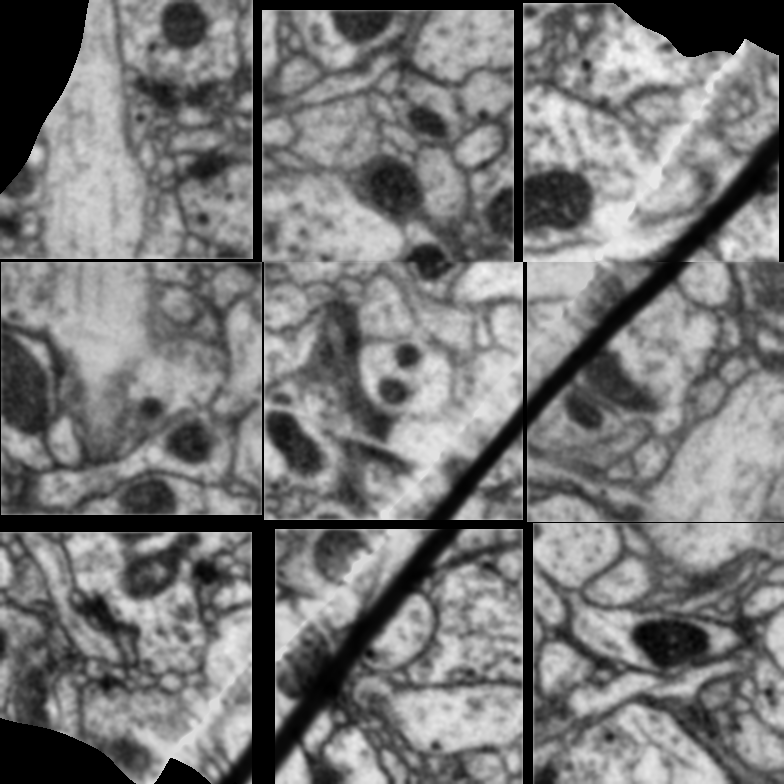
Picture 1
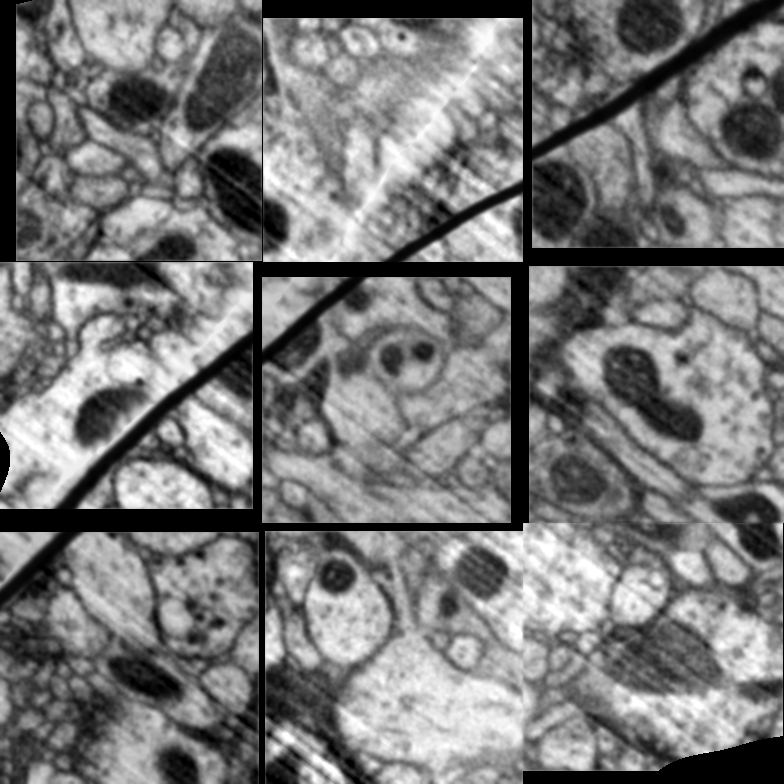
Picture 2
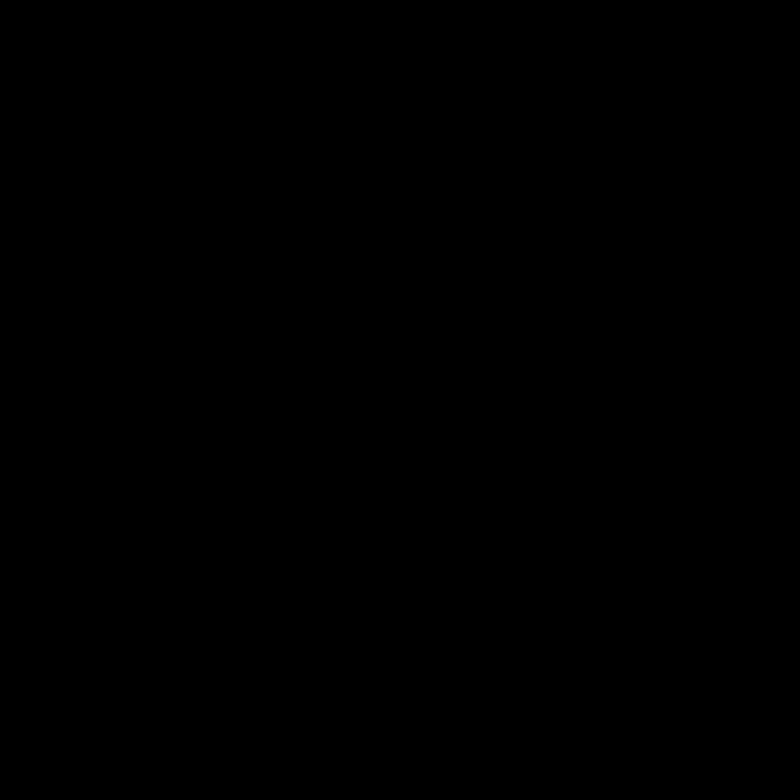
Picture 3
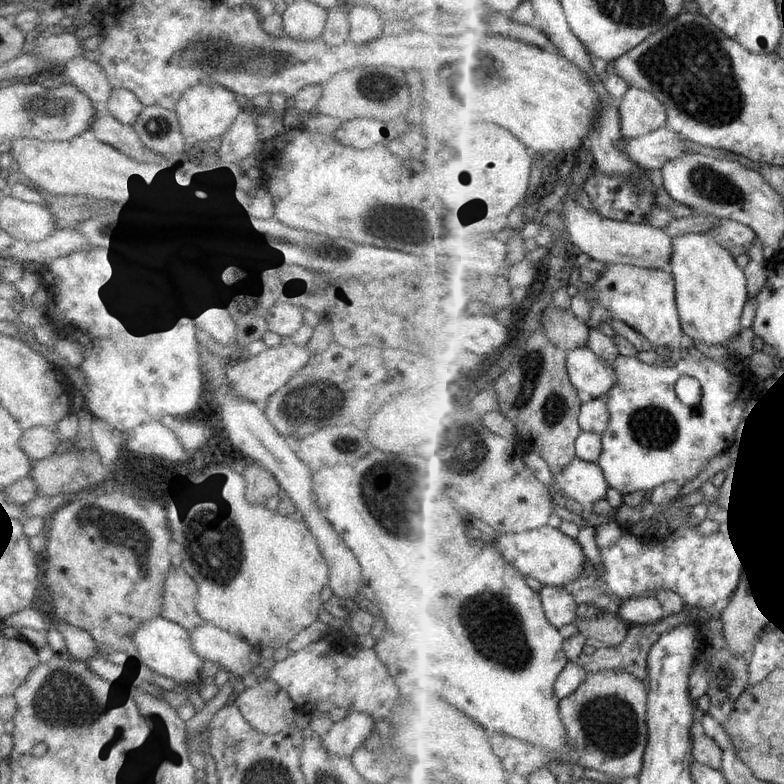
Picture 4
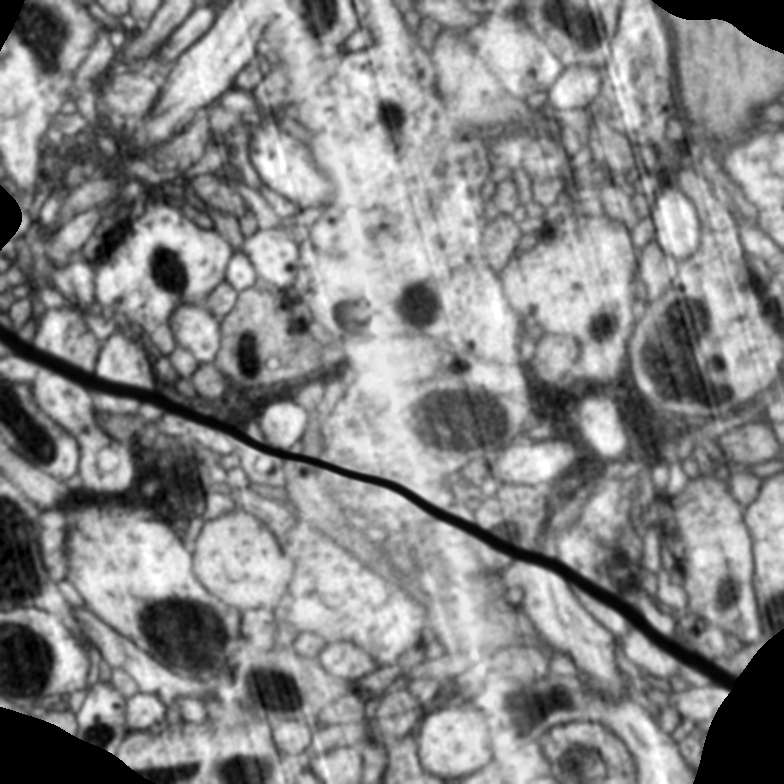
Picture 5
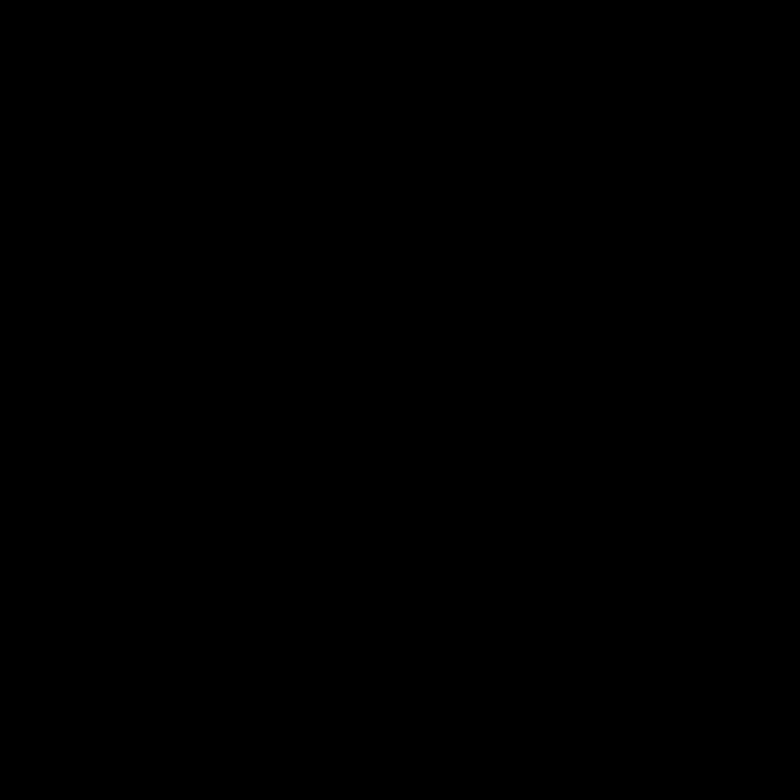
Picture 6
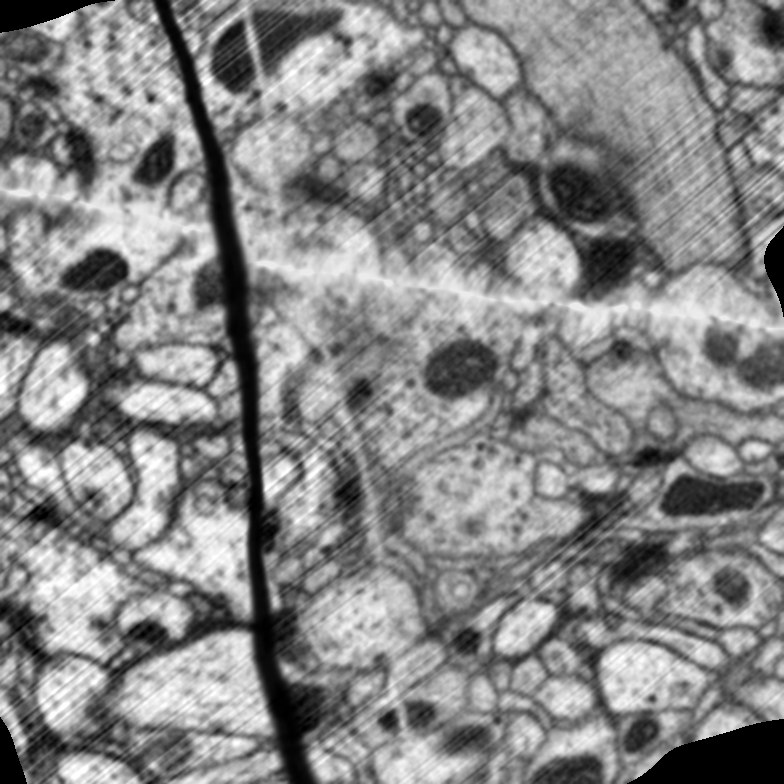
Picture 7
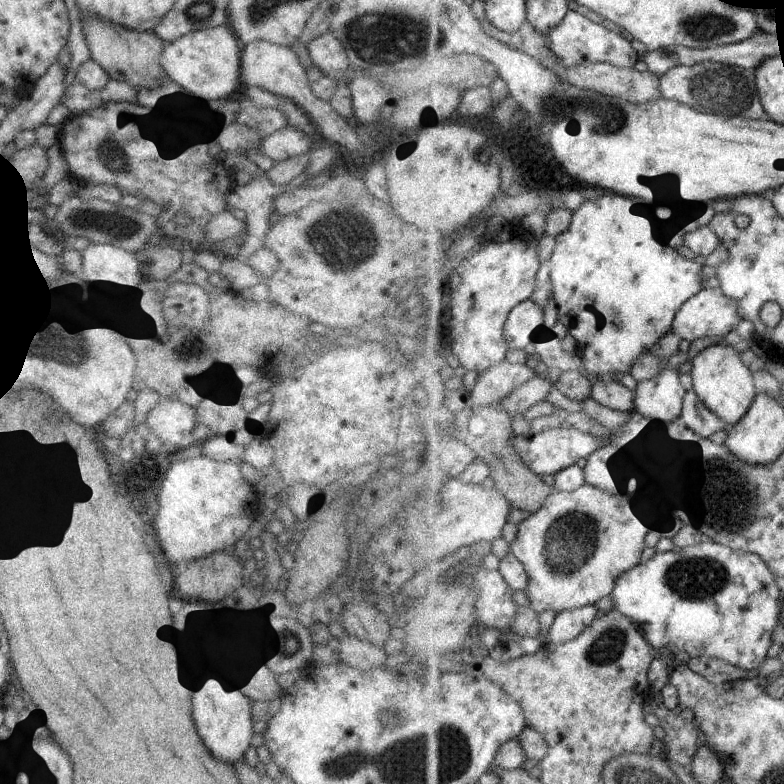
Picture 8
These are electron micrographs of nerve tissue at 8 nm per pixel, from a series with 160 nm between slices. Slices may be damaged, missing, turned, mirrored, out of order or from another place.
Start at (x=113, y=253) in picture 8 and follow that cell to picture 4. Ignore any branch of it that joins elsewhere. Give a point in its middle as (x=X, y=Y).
(x=21, y=221)

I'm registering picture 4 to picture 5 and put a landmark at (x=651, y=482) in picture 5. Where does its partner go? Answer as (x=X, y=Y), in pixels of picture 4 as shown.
(x=112, y=422)

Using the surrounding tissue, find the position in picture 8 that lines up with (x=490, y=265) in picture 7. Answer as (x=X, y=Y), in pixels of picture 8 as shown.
(x=252, y=493)

